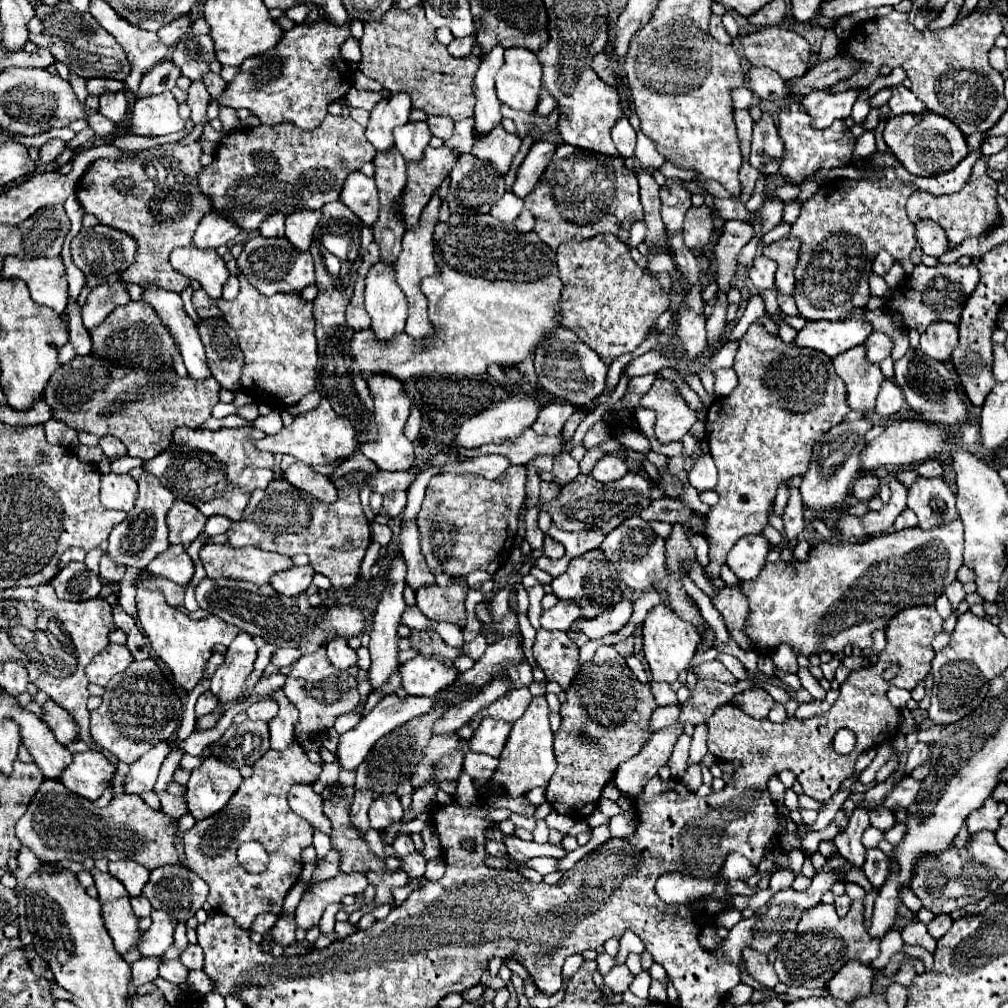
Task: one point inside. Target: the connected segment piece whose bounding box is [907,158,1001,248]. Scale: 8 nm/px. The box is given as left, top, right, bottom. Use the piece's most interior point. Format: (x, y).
(973, 211)

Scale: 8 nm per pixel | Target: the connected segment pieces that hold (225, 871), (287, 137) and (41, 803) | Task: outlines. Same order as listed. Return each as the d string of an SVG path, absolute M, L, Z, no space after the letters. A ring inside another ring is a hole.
M291 744L287 750L267 750L253 768L253 776L241 782L219 814L207 818L207 826L193 826L183 836L187 864L207 882L209 890L239 890L239 894L227 898L227 910L223 914L231 916L241 930L249 930L261 912L281 914L287 892L299 880L303 870L301 850L311 844L313 828L289 808L287 794L293 784L313 784L321 774L321 764L313 764L299 744ZM251 840L263 844L269 854L265 872L245 872L237 862L239 844Z
M327 114L323 124L315 132L299 130L290 122L275 126L261 124L251 130L227 134L227 140L219 144L219 158L213 158L213 162L201 170L199 188L203 190L203 194L207 194L213 200L213 208L217 212L233 218L245 232L251 232L257 230L259 224L275 210L287 216L301 208L319 210L327 202L337 200L345 178L351 172L359 170L365 162L371 162L373 158L375 158L375 148L371 146L371 142L367 142L365 128L351 118ZM271 184L275 186L277 194L271 194Z
M45 780L41 784L35 800L17 822L17 838L41 862L61 862L65 858L75 862L83 862L87 858L131 858L147 870L177 862L177 820L169 814L153 810L135 794L115 796L109 806L97 810L93 802L69 792L57 780Z

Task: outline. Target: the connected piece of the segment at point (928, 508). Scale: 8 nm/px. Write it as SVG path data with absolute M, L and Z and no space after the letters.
M919 476L907 492L907 506L917 514L921 530L929 530L937 524L949 524L959 518L955 494L943 478Z

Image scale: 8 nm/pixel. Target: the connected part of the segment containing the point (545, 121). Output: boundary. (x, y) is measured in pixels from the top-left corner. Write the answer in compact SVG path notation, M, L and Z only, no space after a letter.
M501 104L501 114L503 118L511 118L517 126L517 134L521 138L525 138L527 134L539 138L541 134L547 134L551 130L557 128L557 120L559 120L559 112L553 112L549 118L543 118L543 116L533 116L533 114L523 114L523 112L515 112L507 106Z

